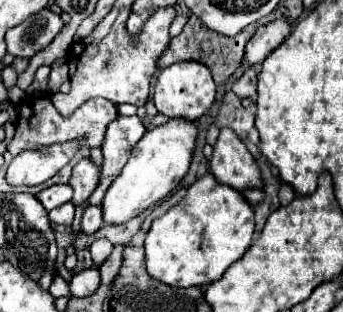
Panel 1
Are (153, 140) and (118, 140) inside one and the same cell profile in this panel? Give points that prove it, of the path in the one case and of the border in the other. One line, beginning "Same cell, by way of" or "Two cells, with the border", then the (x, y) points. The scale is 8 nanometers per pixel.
Two cells, with the border (101, 206), (105, 192), (115, 181), (115, 178), (119, 176), (123, 166), (131, 157), (131, 150), (143, 138), (146, 131)

